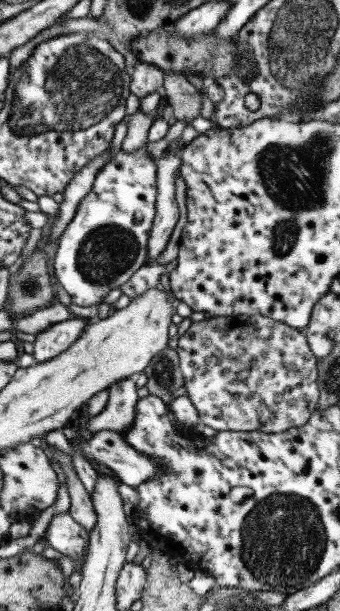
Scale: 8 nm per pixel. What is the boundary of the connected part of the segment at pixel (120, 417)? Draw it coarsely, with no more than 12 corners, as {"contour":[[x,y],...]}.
{"contour":[[135,379],[109,386],[105,408],[83,426],[87,435],[120,434],[139,401]]}

